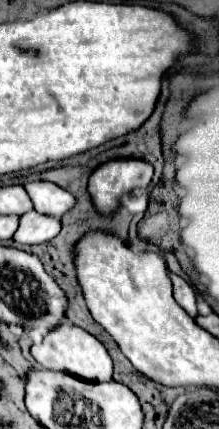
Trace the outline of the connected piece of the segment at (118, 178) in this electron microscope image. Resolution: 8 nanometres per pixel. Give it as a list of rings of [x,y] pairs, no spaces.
[[[111,160],[99,166],[89,178],[89,196],[99,216],[113,216],[121,198],[137,188],[147,188],[153,166],[143,160]]]

